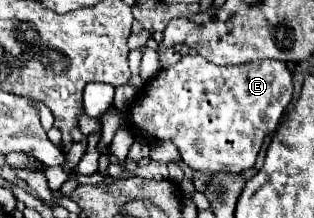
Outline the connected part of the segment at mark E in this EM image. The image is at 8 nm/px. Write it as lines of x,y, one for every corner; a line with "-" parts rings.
184,55
182,61
178,61
176,65
168,67
168,69
162,69
154,79
150,79
144,85
142,91
136,93
134,101
126,109
128,111
128,129
130,129
132,135
144,135
144,133
148,133
148,137
152,141
154,139
160,139
160,141
168,139
168,141
172,141
178,147
184,163
188,167
192,167
194,171
202,171
202,173
210,173
210,175
214,175
214,173
242,173
242,171
246,171
250,167
254,167
256,155
258,155
258,151
262,147
262,141
264,141
266,133
272,133
278,127
278,121
284,115
284,109
288,107
290,101
292,101
292,75
290,75
286,63
282,63
282,61
262,59
258,63
246,63
246,65
238,65
238,67
220,67
220,65
214,65
214,63
206,61
202,55

